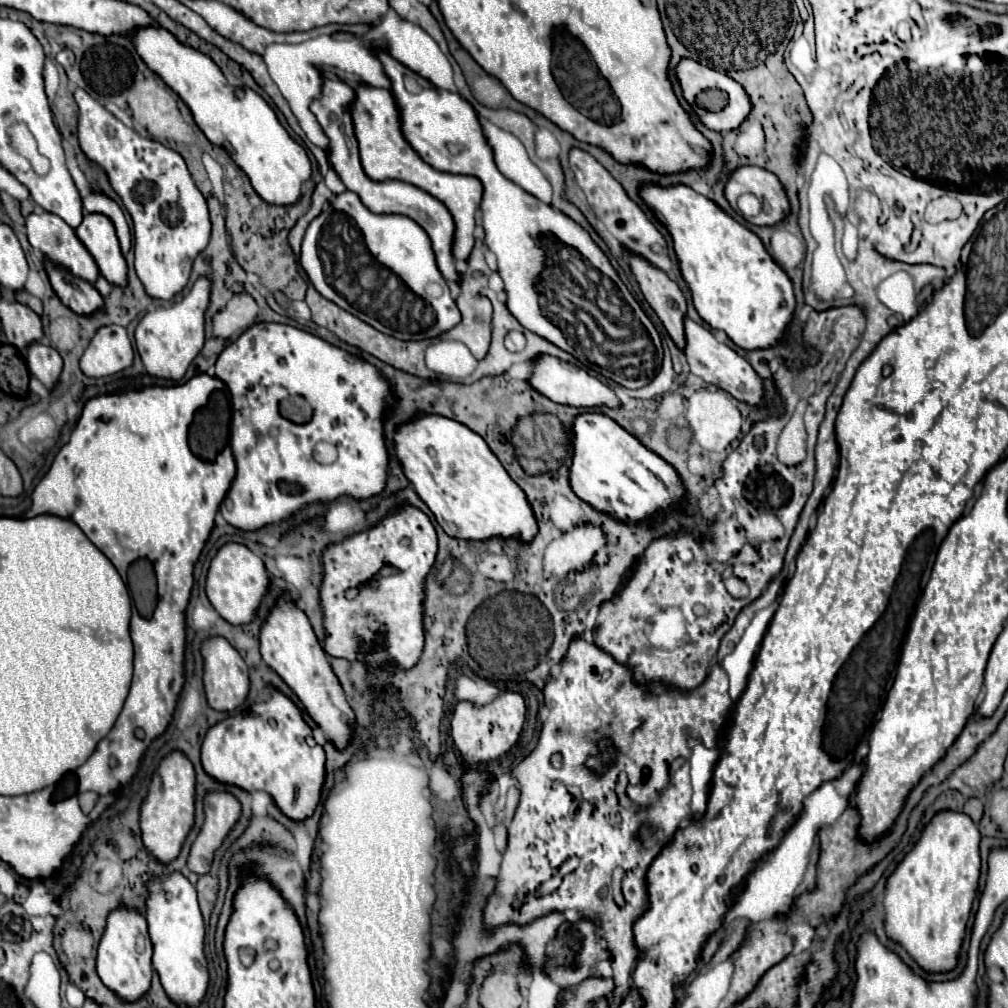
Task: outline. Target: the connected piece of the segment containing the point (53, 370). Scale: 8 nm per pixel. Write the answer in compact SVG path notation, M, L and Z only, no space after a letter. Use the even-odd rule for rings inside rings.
M35 342L27 348L27 368L51 392L59 382L63 360L55 348L45 342Z

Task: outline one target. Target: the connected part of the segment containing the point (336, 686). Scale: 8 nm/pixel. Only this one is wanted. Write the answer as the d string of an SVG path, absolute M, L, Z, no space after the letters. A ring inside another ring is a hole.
M281 598L265 620L259 640L263 662L273 672L277 672L285 680L285 684L297 694L307 714L323 732L325 740L331 742L337 750L345 750L351 740L351 728L355 726L355 712L349 706L343 686L335 676L331 664L327 662L327 654L321 648L303 610L299 610L291 598Z

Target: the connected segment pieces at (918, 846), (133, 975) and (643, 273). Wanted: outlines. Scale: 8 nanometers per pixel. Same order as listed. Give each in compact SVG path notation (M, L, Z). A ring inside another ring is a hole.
M955 810L937 812L923 828L911 852L885 884L885 930L927 972L947 972L957 964L965 922L979 884L979 840L975 822Z
M123 908L113 910L107 918L107 928L101 938L97 954L97 974L101 982L111 992L115 992L119 1000L137 1002L151 988L151 978L153 978L151 954L153 946L147 932L147 920L135 910L123 910Z
M631 256L629 260L631 260L631 272L635 274L645 300L667 328L675 346L679 350L685 350L687 300L681 294L679 286L665 272L651 266L647 260L639 256Z

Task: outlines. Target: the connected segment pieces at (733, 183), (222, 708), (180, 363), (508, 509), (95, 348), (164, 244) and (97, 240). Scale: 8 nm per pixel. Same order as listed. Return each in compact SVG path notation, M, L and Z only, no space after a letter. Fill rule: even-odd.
M743 166L735 170L725 186L725 198L737 210L737 198L747 192L755 194L763 204L761 214L751 218L753 224L775 226L789 216L791 202L787 198L785 186L773 172L757 166Z
M221 636L211 638L211 640L205 640L201 652L203 652L203 660L205 660L203 684L205 684L205 696L207 696L209 706L213 710L219 710L219 712L231 712L231 710L235 710L249 696L249 672L247 672L245 660Z
M201 276L191 288L191 292L181 302L173 304L171 310L153 310L141 318L139 328L135 330L135 342L149 376L175 380L175 382L185 376L189 364L203 348L203 336L205 336L203 324L205 324L205 310L209 306L209 298L211 298L211 280L207 276Z
M435 414L423 416L417 422L405 424L395 434L395 450L397 456L401 458L405 476L413 484L419 498L433 512L435 520L445 530L445 534L461 540L479 540L479 542L489 538L503 538L503 540L517 538L523 544L533 542L533 538L537 536L539 522L525 492L511 480L511 476L497 460L497 456L491 452L491 448L485 444L485 440L467 426L451 418L439 418Z
M105 326L91 338L83 358L81 370L89 378L103 378L117 374L133 364L133 346L127 330L121 326Z
M77 88L73 94L79 106L77 134L81 150L105 170L111 188L119 194L133 218L137 276L151 298L171 300L187 286L193 260L209 242L211 222L207 202L197 190L185 160L175 150L139 136L85 90Z
M85 214L81 226L75 232L95 258L101 276L113 286L127 286L127 262L111 220L103 214Z

